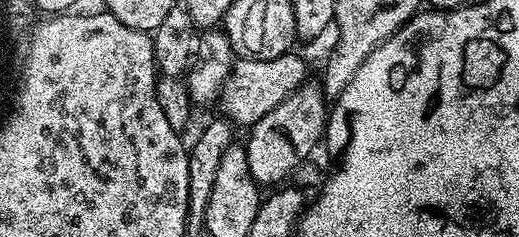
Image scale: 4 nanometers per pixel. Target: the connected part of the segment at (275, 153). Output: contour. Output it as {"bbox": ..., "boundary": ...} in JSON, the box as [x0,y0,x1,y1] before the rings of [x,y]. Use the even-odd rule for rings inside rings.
{"bbox":[244,82,328,186],"boundary":[[[307,82],[299,86],[291,96],[284,98],[276,110],[268,110],[249,129],[250,137],[244,140],[248,170],[259,186],[265,184],[281,185],[310,155],[314,147],[322,140],[322,131],[326,128],[328,99],[323,92],[323,85]],[[284,180],[284,181],[281,181]]]}

